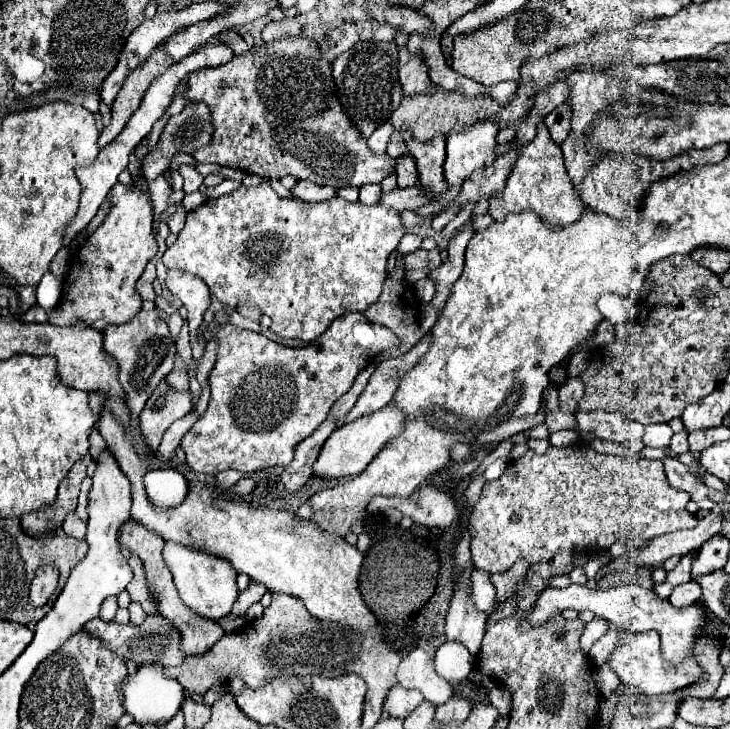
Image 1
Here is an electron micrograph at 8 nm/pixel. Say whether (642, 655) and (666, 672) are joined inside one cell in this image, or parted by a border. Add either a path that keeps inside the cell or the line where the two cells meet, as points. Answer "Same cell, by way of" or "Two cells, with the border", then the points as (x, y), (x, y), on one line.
Same cell, by way of (652, 668)

